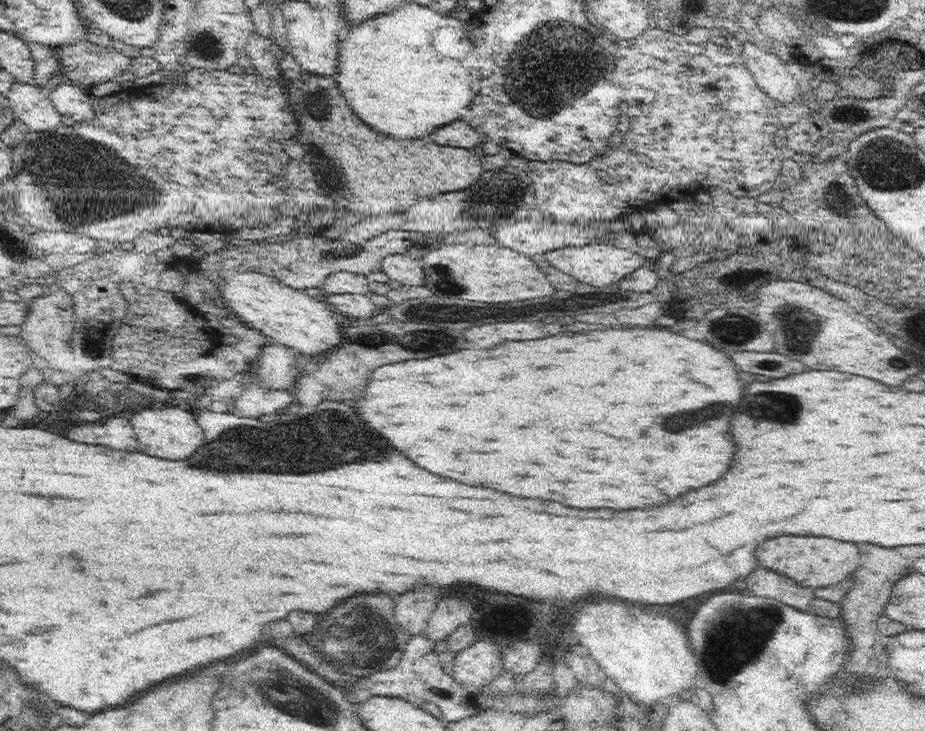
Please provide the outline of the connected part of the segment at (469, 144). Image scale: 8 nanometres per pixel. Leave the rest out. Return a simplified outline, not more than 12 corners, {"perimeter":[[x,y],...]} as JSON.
{"perimeter":[[466,122],[448,124],[428,140],[452,148],[486,146]]}

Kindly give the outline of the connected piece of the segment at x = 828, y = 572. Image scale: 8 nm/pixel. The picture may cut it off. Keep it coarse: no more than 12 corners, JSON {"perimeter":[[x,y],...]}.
{"perimeter":[[782,536],[754,550],[762,568],[802,587],[838,584],[858,548]]}

